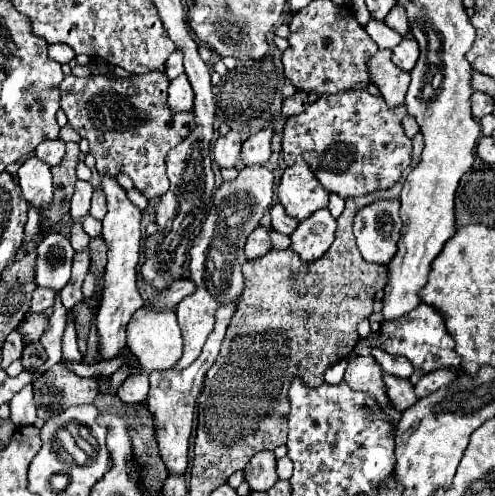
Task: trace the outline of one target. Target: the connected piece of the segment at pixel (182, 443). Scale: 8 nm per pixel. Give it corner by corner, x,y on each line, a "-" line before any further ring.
235,303
219,307
215,329
209,335
207,343
205,343
205,347
201,351
201,357
197,357
197,361
193,361
187,369
183,369
183,371
173,371
173,369
169,369
169,371
153,371
149,375
151,389
149,389
149,397
147,397
149,403
147,405
149,405
149,411
153,413
153,417
157,419
155,423
157,423
159,453
161,453
161,459
167,465
167,471
171,475
183,475
185,469
187,469
187,463
189,463
189,459
187,459
187,455
189,455
189,437
191,437
191,431
193,431
197,397
201,395
205,373
209,371
209,367
213,365
213,361
219,355
219,347
221,347
221,341
225,337
225,329
227,329
235,309
237,309

